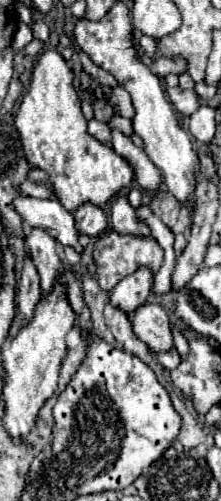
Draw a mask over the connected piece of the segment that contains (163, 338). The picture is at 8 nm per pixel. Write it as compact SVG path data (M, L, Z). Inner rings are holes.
M142 304L130 314L130 322L134 334L154 352L166 352L166 348L174 346L170 334L170 320L162 306Z

